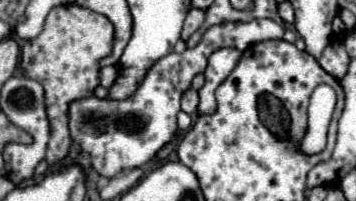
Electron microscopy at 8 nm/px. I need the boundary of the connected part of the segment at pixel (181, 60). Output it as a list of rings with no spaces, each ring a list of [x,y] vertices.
[[[257,19],[257,21],[251,21],[251,23],[225,23],[225,25],[207,29],[197,47],[185,49],[183,53],[169,53],[161,61],[157,61],[149,69],[145,81],[137,87],[137,93],[133,93],[133,97],[127,97],[125,101],[113,101],[113,99],[99,99],[99,97],[93,95],[93,97],[71,101],[69,103],[69,133],[71,133],[71,141],[75,145],[79,145],[79,149],[89,155],[91,167],[97,171],[97,175],[101,175],[105,179],[111,179],[111,177],[115,177],[115,175],[119,175],[123,171],[147,165],[177,135],[179,99],[187,89],[191,89],[191,79],[197,73],[205,71],[207,57],[213,51],[221,49],[221,47],[235,47],[239,51],[245,51],[249,45],[259,43],[259,41],[267,41],[267,39],[283,39],[283,27],[279,23],[275,23],[275,21],[271,21],[271,19]]]

